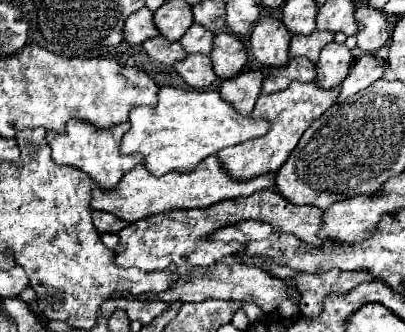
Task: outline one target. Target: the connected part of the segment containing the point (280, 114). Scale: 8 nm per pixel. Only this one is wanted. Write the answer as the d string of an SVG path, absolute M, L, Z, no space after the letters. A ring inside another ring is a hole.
M293 82L293 84L289 84L287 90L281 90L277 94L261 94L257 98L257 104L255 104L255 110L251 116L255 120L269 120L269 124L271 124L269 132L263 138L255 138L255 140L249 140L249 142L237 144L233 148L225 148L225 150L217 152L217 158L223 164L223 170L239 182L279 170L283 166L283 162L287 160L287 156L291 154L291 150L297 146L301 134L311 126L311 122L335 104L337 94L339 94L339 88L323 90L323 88L315 86L315 82L309 82L309 84Z

